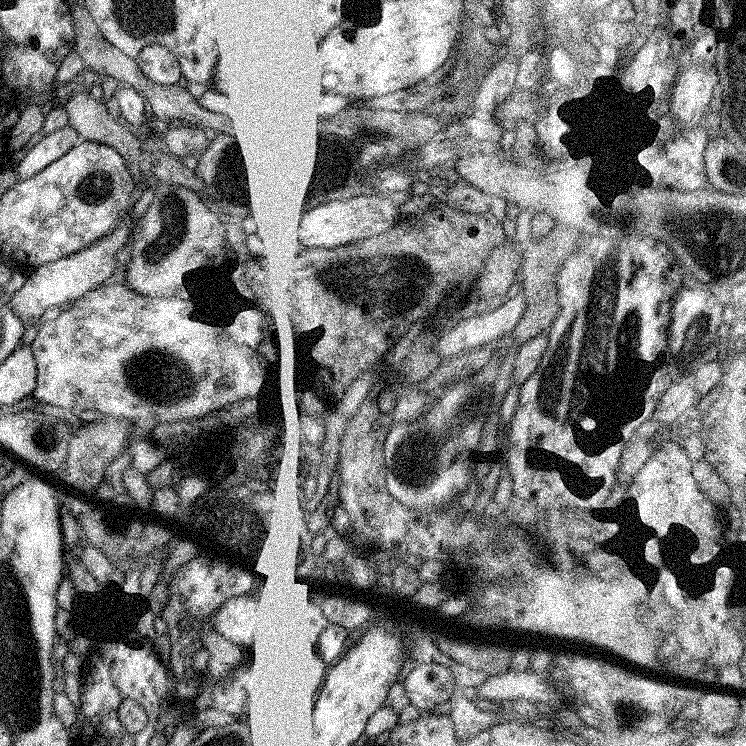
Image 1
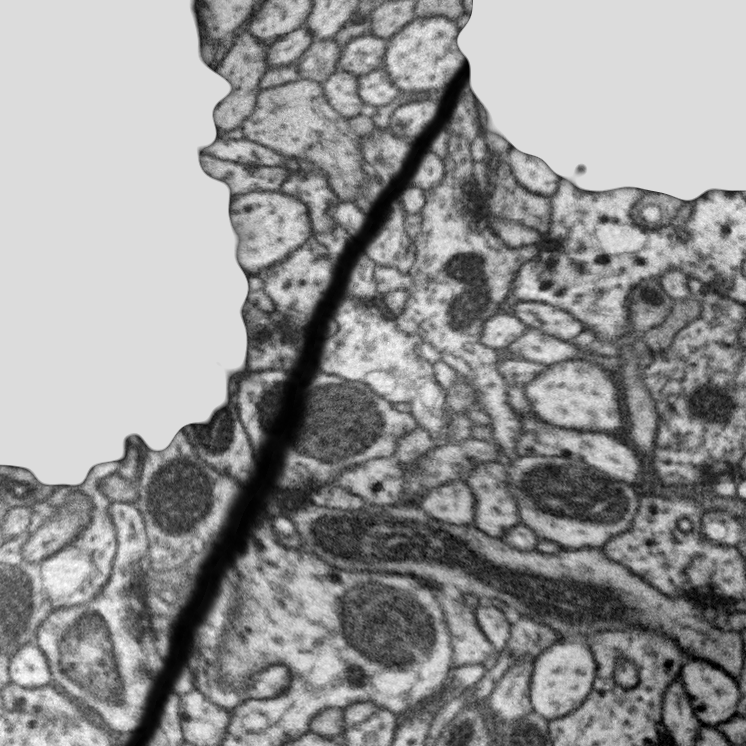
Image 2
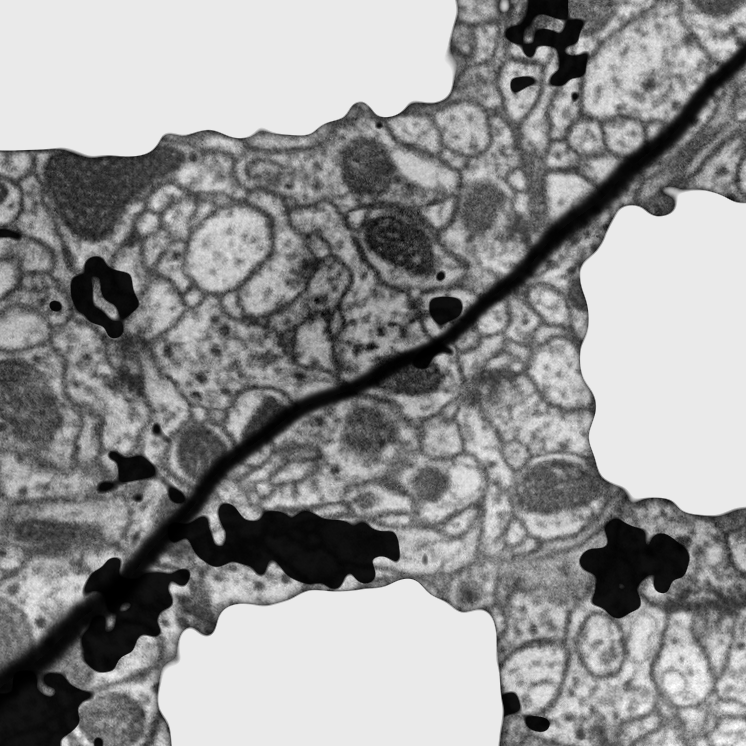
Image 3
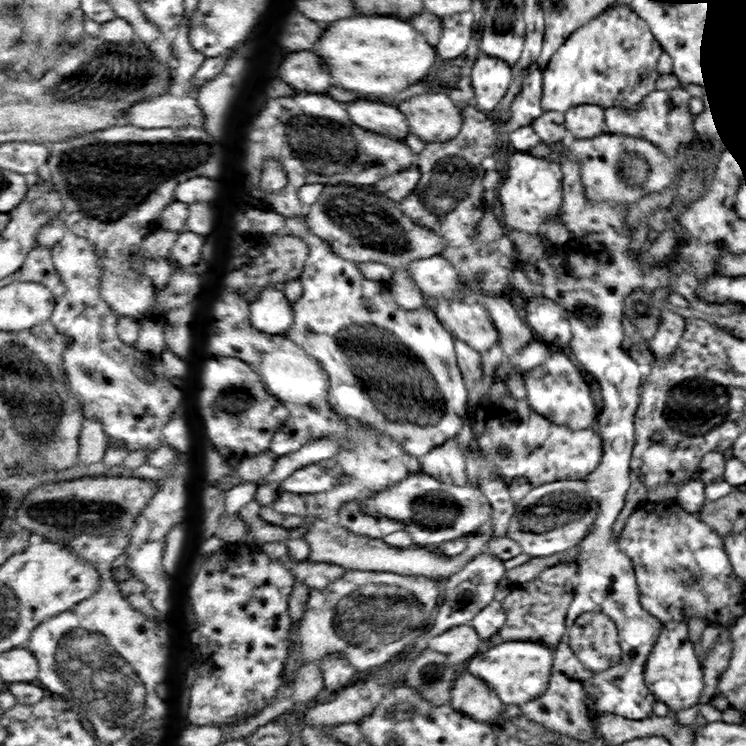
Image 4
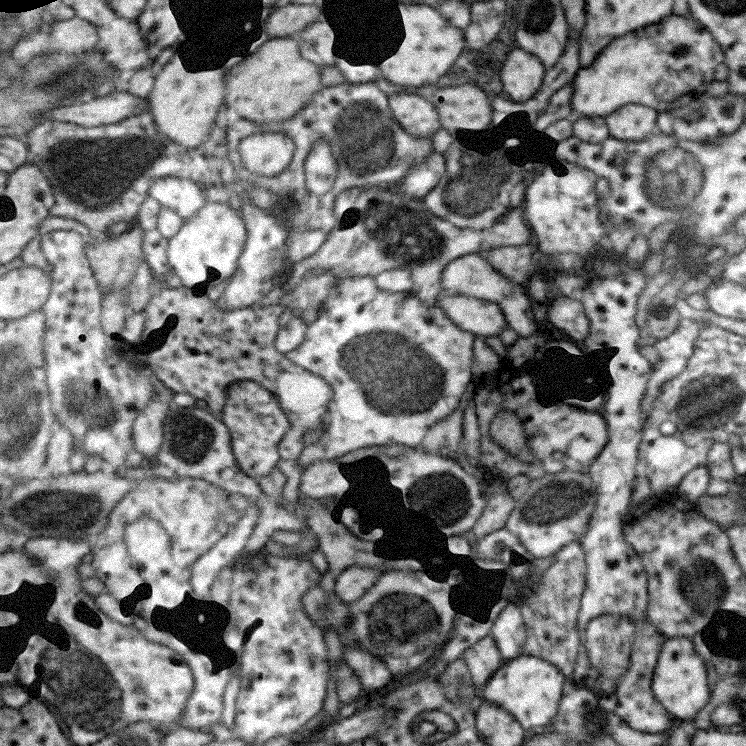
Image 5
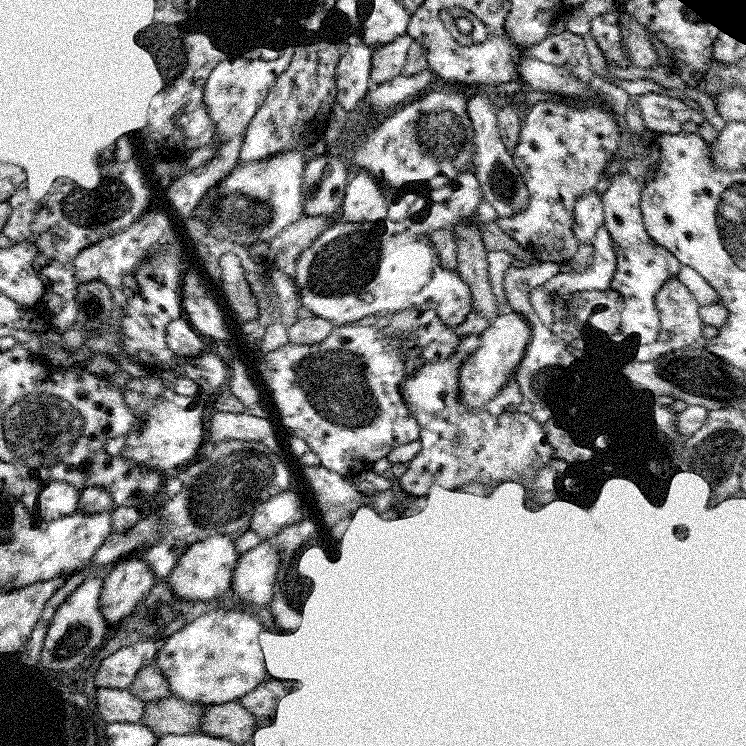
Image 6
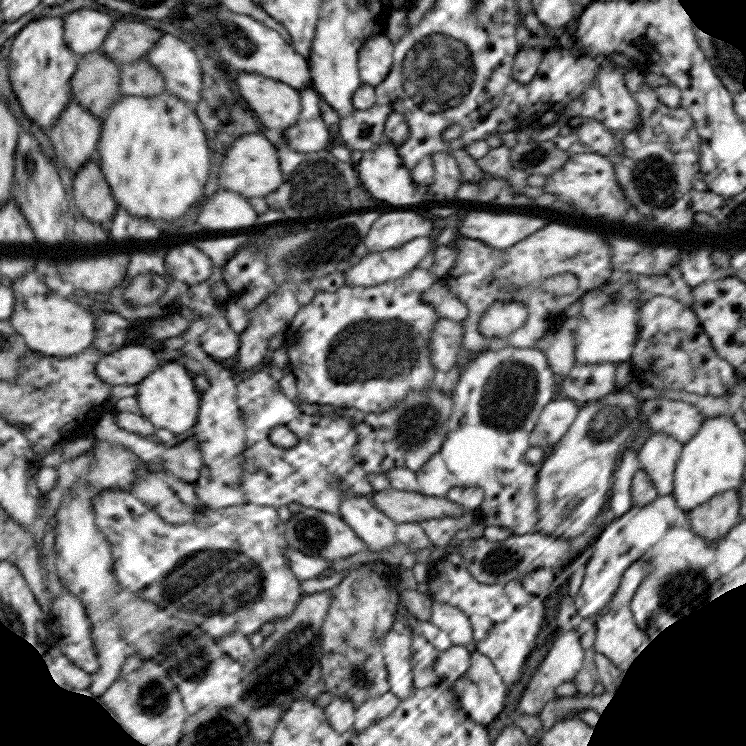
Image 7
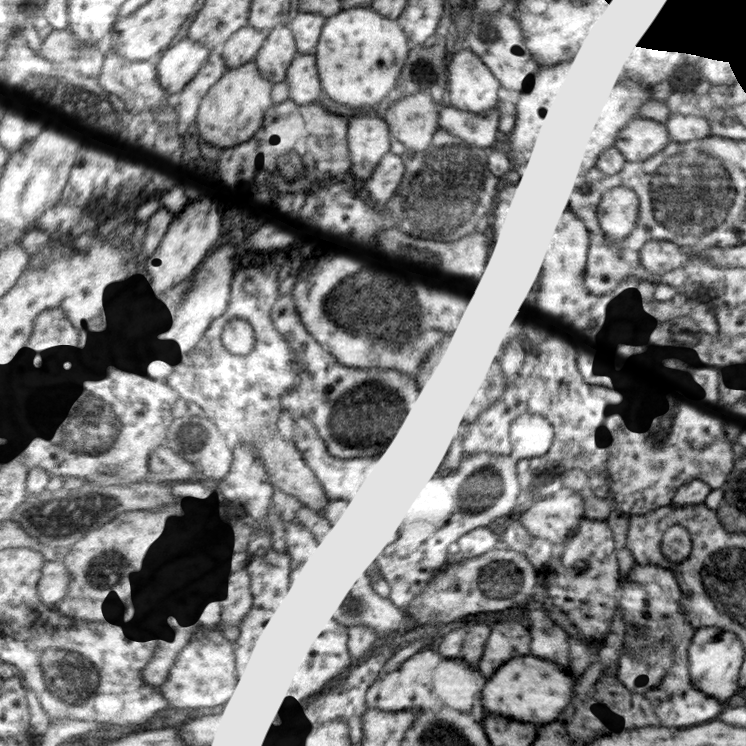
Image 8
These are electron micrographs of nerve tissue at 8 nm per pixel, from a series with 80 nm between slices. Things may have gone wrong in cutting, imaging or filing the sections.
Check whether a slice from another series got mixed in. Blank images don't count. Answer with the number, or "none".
1

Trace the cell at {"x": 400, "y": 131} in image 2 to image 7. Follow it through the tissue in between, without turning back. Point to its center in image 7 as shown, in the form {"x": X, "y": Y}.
{"x": 229, "y": 215}

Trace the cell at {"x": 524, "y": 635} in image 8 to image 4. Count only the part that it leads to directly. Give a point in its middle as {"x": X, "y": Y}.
{"x": 460, "y": 642}

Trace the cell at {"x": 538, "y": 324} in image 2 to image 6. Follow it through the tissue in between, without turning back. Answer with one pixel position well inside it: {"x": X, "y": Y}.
{"x": 184, "y": 341}

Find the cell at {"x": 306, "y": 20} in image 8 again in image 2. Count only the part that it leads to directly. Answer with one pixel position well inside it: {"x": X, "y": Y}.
{"x": 364, "y": 54}

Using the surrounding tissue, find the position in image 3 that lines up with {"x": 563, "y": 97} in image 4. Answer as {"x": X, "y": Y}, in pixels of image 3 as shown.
{"x": 601, "y": 108}

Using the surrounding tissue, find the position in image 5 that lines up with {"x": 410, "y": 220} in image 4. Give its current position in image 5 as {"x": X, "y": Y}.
{"x": 436, "y": 219}

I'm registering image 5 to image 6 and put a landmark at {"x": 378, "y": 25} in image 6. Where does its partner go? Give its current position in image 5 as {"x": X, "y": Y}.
{"x": 509, "y": 686}

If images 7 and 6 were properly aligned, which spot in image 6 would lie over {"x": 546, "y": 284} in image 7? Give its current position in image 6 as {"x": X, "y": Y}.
{"x": 229, "y": 278}

